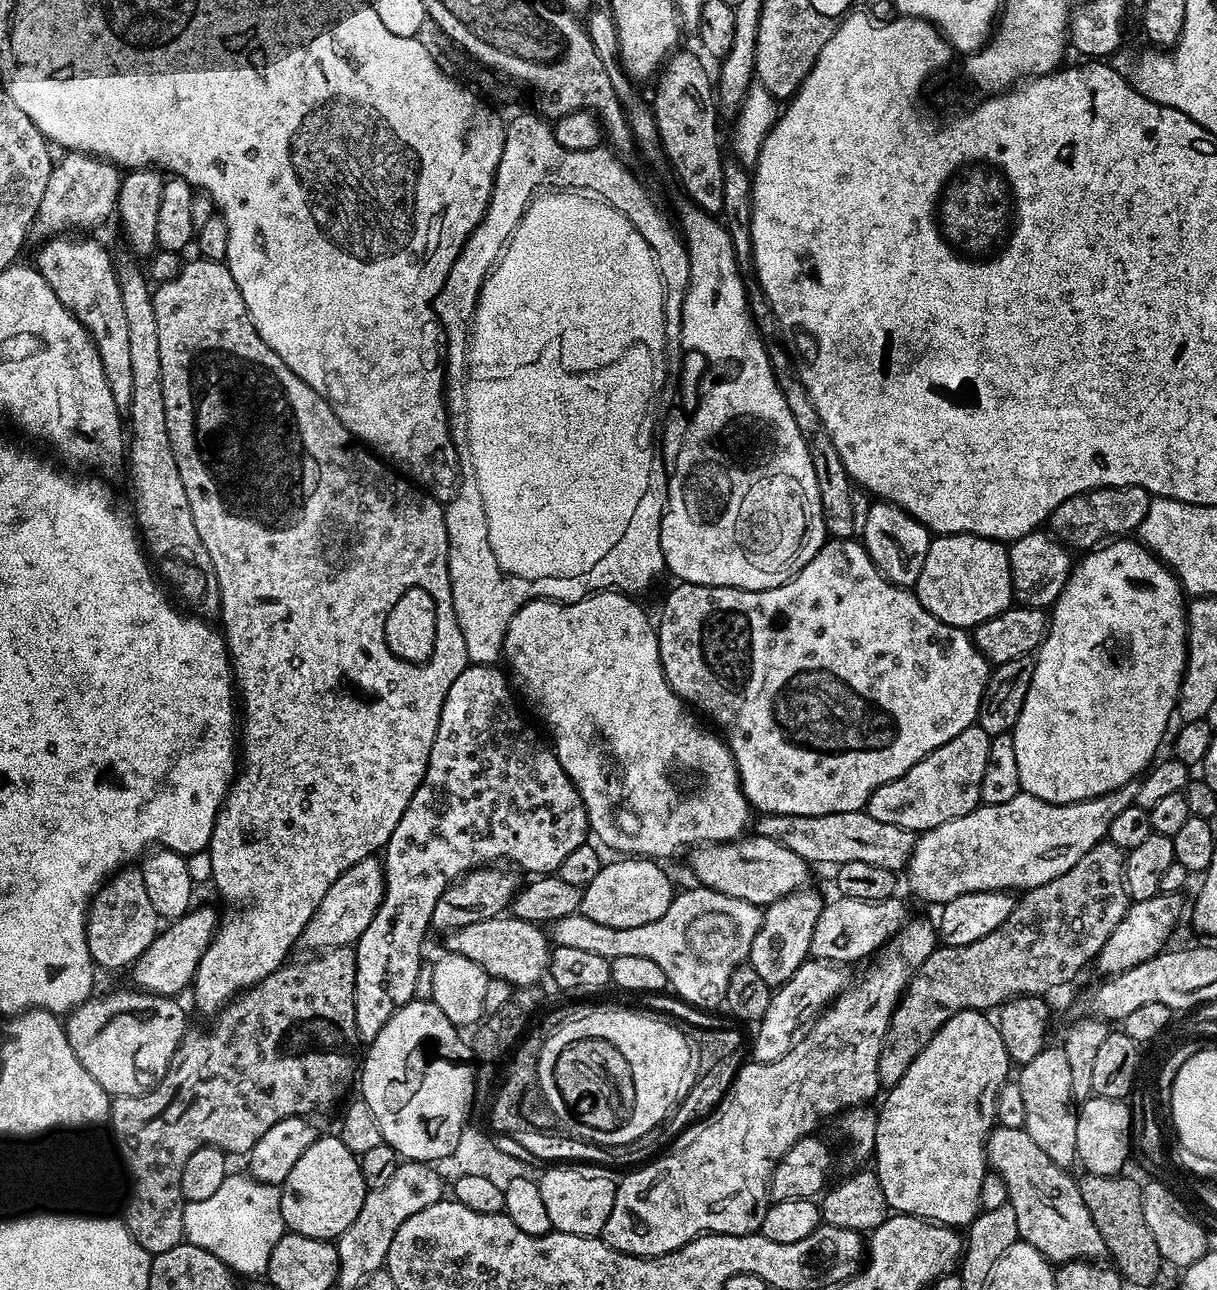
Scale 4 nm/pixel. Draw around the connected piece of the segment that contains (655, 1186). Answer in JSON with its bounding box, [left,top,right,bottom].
[602,919,938,1256]

